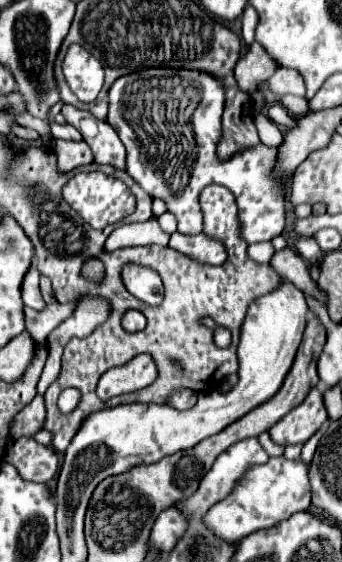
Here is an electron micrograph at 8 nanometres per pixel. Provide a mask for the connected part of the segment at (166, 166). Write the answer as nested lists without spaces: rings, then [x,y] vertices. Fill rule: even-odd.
[[[146,69],[116,79],[108,93],[108,123],[126,147],[126,171],[152,197],[166,201],[178,219],[178,231],[202,233],[198,195],[202,187],[218,183],[228,187],[238,203],[240,233],[248,243],[270,241],[280,235],[286,219],[286,193],[272,175],[278,147],[258,143],[222,161],[216,153],[222,137],[224,85],[214,75],[194,69]]]

